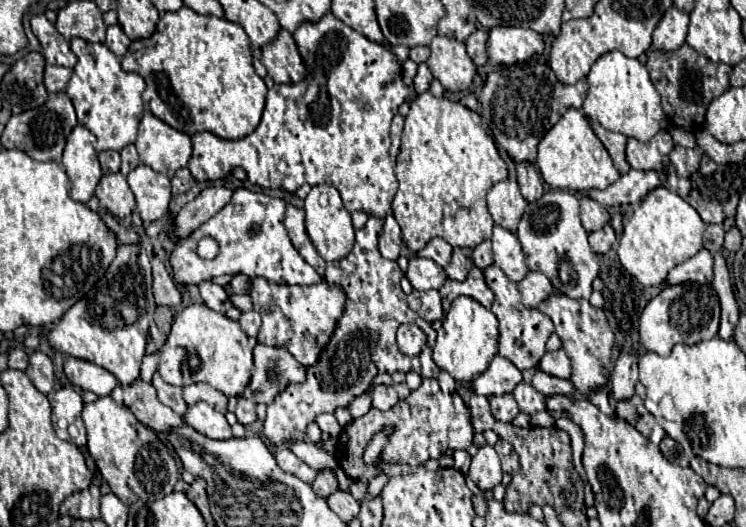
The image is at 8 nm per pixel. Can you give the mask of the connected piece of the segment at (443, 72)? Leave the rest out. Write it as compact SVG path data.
M436 35L430 43L430 51L426 65L446 91L462 91L470 87L472 77L476 75L476 65L468 57L464 43Z

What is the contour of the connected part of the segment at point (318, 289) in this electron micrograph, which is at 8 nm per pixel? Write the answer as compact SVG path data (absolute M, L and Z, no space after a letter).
M254 279L250 287L250 297L254 311L262 317L262 327L258 331L258 343L272 347L286 347L304 367L316 365L320 353L330 343L330 337L336 329L338 319L344 311L346 293L340 285L328 285L320 281L308 287L288 287L288 285L270 285L264 279Z

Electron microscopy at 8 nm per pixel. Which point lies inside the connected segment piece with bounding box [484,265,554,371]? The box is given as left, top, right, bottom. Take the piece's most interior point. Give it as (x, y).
(523, 332)

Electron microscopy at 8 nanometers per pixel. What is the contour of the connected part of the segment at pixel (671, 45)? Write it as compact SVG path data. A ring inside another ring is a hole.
M670 7L652 33L652 45L664 51L676 51L682 47L688 33L688 13Z

